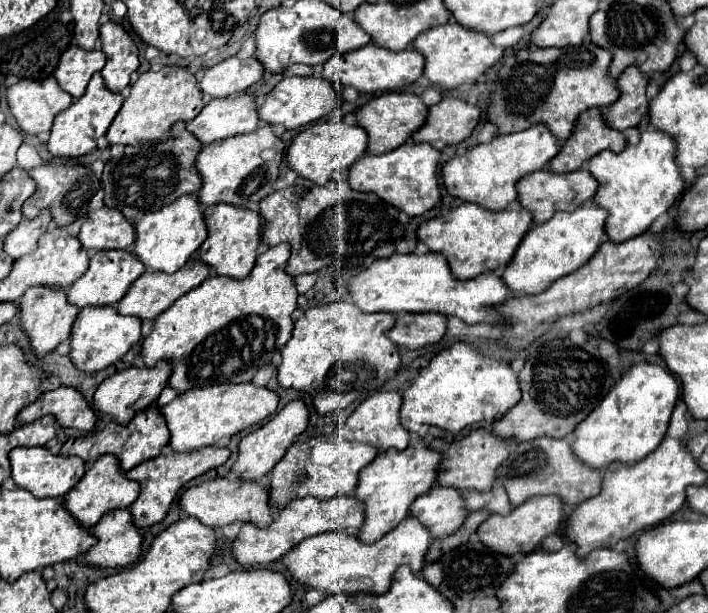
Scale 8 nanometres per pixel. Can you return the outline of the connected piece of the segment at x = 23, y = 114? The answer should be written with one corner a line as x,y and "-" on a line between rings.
53,75
41,81
19,79
7,89
9,111
17,119
21,131
29,135
51,131
55,115
71,103
73,97
57,85

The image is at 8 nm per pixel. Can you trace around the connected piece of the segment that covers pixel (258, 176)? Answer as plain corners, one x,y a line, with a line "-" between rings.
269,125
257,127
249,135
237,135
237,139
225,139
225,143
215,143
213,147
203,147
195,161
195,171
199,173
203,185
197,193
197,201
205,205
227,203
245,207
249,201
261,201
271,193
271,187
279,173
279,163
265,163
261,153
265,149
283,149
279,137
273,135

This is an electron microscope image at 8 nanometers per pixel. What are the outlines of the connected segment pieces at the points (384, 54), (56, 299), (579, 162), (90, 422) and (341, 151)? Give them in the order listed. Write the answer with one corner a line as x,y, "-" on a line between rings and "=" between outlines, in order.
373,43
353,49
345,55
335,55
331,57
321,71
323,79
329,79
333,83
339,83
341,87
355,87
361,93
375,93
375,91
395,91
401,89
405,85
411,85
413,81
417,81
423,75
423,65
425,59
413,51
413,49
405,49
405,51
389,51
383,47
377,47
=
31,287
19,299
21,331
27,335
33,353
39,355
39,357
45,357
59,343
63,343
63,341
69,339
69,329
71,329
73,319
77,317
77,313
79,313
77,307
73,307
65,299
65,291
51,291
47,287
=
587,109
577,117
573,133
569,135
561,151
551,159
549,169
553,173
577,171
593,155
601,151
619,153
625,145
627,143
623,133
609,129
599,109
=
59,387
43,393
37,401
23,407
17,415
17,423
25,425
29,421
53,415
57,425
71,427
79,431
93,431
97,415
83,399
83,395
73,387
=
315,123
303,129
285,153
287,167
295,171
299,177
313,181
315,185
325,185
333,171
349,169
367,149
367,133
359,125
343,125
343,123

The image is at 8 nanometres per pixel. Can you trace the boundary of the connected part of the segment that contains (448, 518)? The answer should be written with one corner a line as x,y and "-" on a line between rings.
435,485
429,493
417,497
409,507
409,515
423,523
433,537
453,535
467,517
461,491

